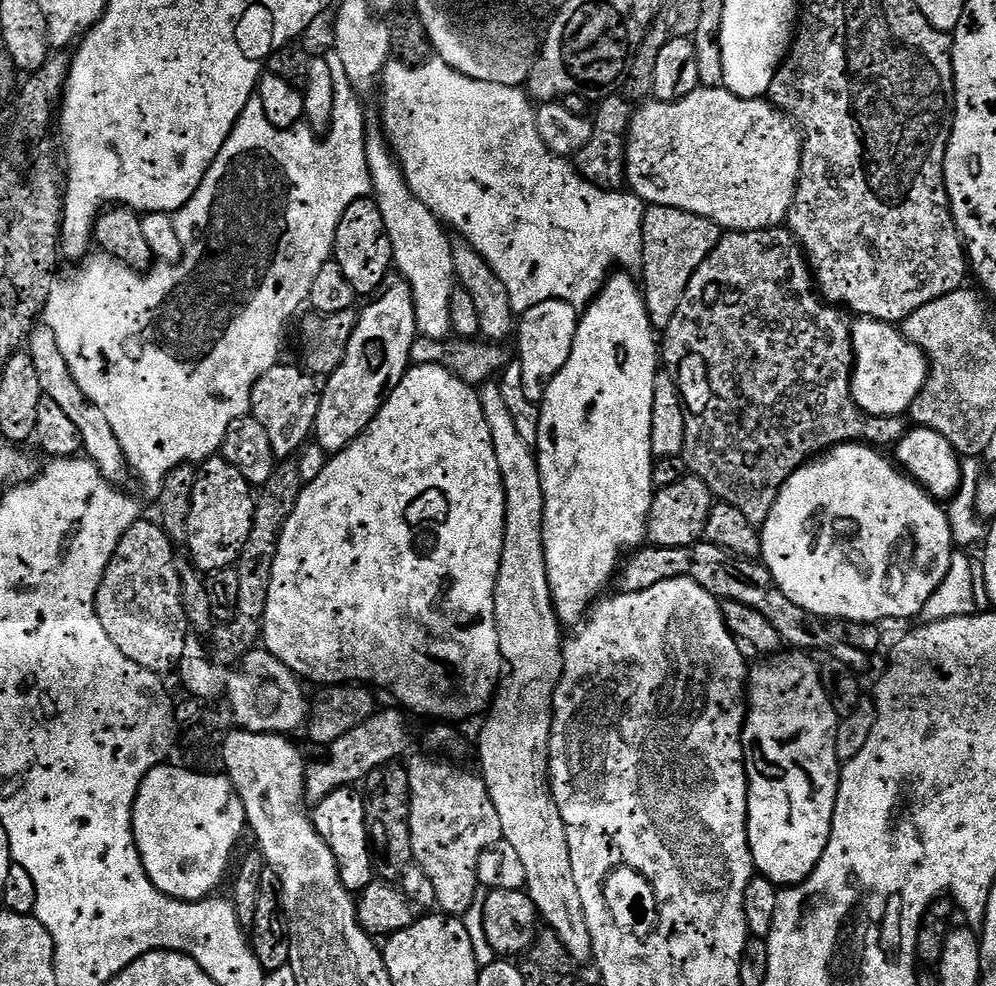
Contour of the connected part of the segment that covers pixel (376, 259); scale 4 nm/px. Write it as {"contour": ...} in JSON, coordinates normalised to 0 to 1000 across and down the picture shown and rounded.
{"contour":[[[377,202],[357,203],[347,213],[347,217],[343,217],[337,230],[335,266],[343,274],[343,278],[347,278],[351,290],[361,302],[381,297],[384,289],[391,283],[390,272],[392,276],[395,271],[394,246],[390,244],[388,229],[384,225],[382,210]]]}

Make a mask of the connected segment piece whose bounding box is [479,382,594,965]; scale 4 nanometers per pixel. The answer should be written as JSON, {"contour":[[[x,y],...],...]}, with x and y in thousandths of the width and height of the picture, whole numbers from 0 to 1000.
{"contour":[[[490,387],[481,395],[484,416],[486,417],[486,426],[492,432],[494,437],[494,447],[496,448],[496,460],[500,465],[500,473],[504,481],[506,490],[506,552],[503,554],[502,577],[498,586],[498,601],[496,602],[496,627],[498,628],[498,638],[500,639],[500,651],[502,653],[502,668],[504,670],[504,685],[494,713],[489,719],[488,727],[490,731],[486,734],[486,739],[482,742],[482,779],[486,796],[490,798],[490,808],[496,813],[500,822],[500,830],[504,830],[505,851],[516,862],[520,864],[520,870],[524,872],[524,882],[528,882],[528,904],[530,910],[536,915],[541,930],[546,934],[550,933],[549,940],[558,946],[558,952],[566,958],[570,969],[574,971],[579,979],[586,978],[595,973],[594,948],[590,946],[590,940],[586,934],[586,927],[582,924],[582,903],[574,889],[574,875],[572,874],[570,851],[566,846],[566,835],[558,820],[558,814],[554,812],[554,800],[550,794],[550,749],[554,743],[554,705],[558,702],[558,697],[562,691],[562,683],[566,676],[566,666],[564,664],[564,645],[562,649],[562,640],[564,634],[558,628],[558,616],[554,614],[554,599],[552,590],[548,582],[548,566],[546,565],[546,498],[544,497],[544,485],[542,484],[542,468],[536,457],[535,451],[526,447],[524,439],[518,435],[518,426],[514,423],[514,418],[510,415],[510,406],[502,399],[502,394],[498,387]]]}

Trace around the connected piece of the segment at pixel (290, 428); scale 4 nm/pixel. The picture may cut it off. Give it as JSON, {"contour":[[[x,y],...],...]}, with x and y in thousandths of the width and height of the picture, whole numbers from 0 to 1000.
{"contour":[[[278,368],[276,373],[259,383],[253,394],[252,421],[256,422],[259,428],[263,428],[267,440],[271,440],[271,452],[277,463],[293,465],[306,453],[307,447],[314,441],[321,398],[318,386],[304,372],[292,373],[285,368]]]}

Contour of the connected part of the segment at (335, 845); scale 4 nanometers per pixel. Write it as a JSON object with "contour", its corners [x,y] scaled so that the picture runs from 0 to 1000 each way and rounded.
{"contour":[[[356,798],[340,799],[325,808],[316,816],[312,827],[312,834],[316,843],[328,855],[329,860],[336,868],[340,878],[341,894],[349,905],[362,906],[365,901],[374,896],[377,889],[376,872],[369,850],[366,834],[366,808]]]}

